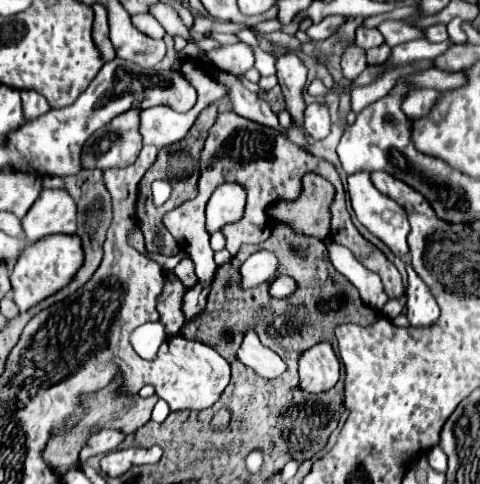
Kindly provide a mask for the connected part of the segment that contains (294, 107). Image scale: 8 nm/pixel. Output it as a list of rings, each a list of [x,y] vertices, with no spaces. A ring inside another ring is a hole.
[[[289,51],[277,57],[275,67],[277,67],[279,85],[281,85],[285,101],[287,101],[287,111],[291,113],[291,117],[295,121],[301,123],[303,121],[303,109],[305,109],[303,87],[305,87],[307,69],[301,63],[301,59],[295,53],[289,53]]]

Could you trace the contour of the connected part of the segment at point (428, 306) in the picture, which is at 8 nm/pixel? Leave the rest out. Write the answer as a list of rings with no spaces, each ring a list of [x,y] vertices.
[[[405,255],[403,261],[407,263],[409,287],[407,287],[407,319],[413,327],[427,327],[437,321],[439,307],[435,297],[431,295],[429,287],[419,279],[419,275],[411,267],[411,257]]]

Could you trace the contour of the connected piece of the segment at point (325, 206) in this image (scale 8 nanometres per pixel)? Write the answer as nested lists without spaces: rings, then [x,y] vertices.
[[[315,173],[303,177],[303,193],[295,201],[277,201],[267,209],[267,215],[275,221],[289,223],[295,231],[325,239],[329,235],[329,205],[335,189],[329,181]]]

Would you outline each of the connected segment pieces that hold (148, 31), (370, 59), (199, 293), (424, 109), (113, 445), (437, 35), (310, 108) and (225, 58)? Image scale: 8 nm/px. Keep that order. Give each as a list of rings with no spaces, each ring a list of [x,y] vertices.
[[[149,13],[133,15],[133,17],[131,17],[131,21],[135,23],[135,27],[137,27],[139,31],[143,31],[143,33],[145,33],[145,35],[149,35],[149,37],[163,39],[163,35],[165,35],[165,29],[161,27],[161,23],[159,23],[153,15],[149,15]]]
[[[383,43],[381,46],[372,48],[367,51],[367,64],[380,64],[386,62],[391,56],[391,48]]]
[[[207,281],[207,283],[197,283],[193,289],[187,291],[187,295],[183,297],[185,323],[191,323],[191,319],[195,319],[195,317],[199,317],[199,315],[205,313],[209,291],[211,291],[211,281]]]
[[[419,89],[419,91],[411,91],[407,95],[407,99],[403,99],[403,111],[407,113],[407,117],[419,119],[423,115],[429,113],[429,109],[433,107],[433,103],[439,101],[439,91],[433,89]]]
[[[101,429],[99,433],[95,433],[95,437],[91,437],[87,441],[87,445],[81,451],[81,465],[91,457],[91,455],[99,455],[99,453],[109,453],[115,451],[121,443],[123,443],[125,435],[121,431],[115,429]]]
[[[433,25],[433,27],[425,29],[425,35],[427,35],[427,41],[431,41],[431,43],[445,41],[447,39],[447,27],[445,25]]]
[[[307,105],[305,109],[305,129],[313,139],[323,139],[331,131],[331,119],[329,109],[325,105]]]
[[[237,43],[237,45],[225,45],[217,51],[207,53],[211,63],[227,73],[245,73],[253,67],[253,49],[247,47],[245,43]]]

